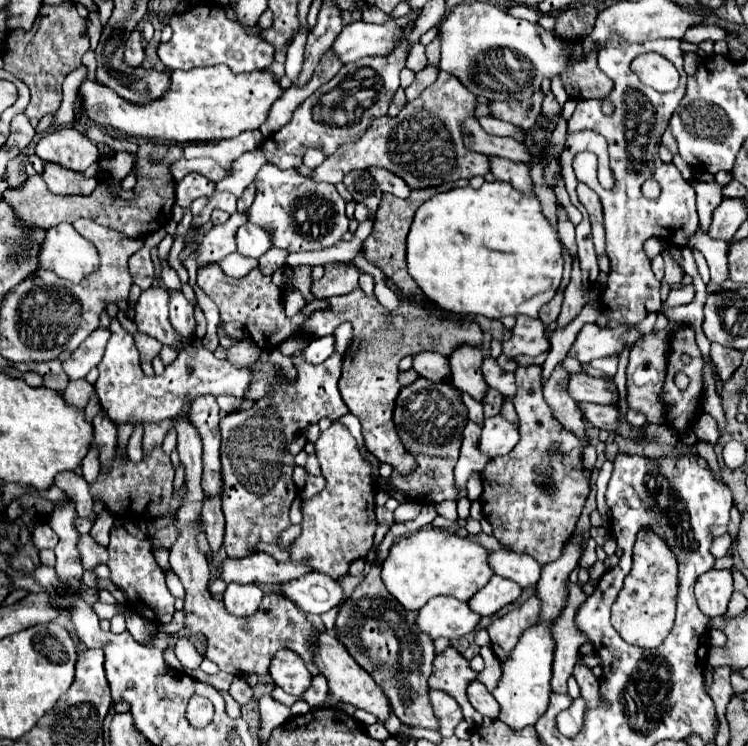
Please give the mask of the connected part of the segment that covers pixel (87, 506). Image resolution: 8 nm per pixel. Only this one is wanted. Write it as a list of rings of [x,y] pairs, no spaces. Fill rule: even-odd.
[[[61,473],[61,475],[57,475],[55,485],[59,489],[63,489],[69,495],[69,499],[75,503],[79,517],[95,521],[97,515],[93,511],[93,499],[89,495],[89,485],[83,477],[79,477],[77,473]]]

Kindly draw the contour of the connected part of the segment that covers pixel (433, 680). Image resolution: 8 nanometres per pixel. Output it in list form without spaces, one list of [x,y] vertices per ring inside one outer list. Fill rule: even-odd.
[[[449,645],[433,661],[433,675],[429,677],[429,687],[443,689],[449,695],[453,695],[457,699],[457,703],[465,709],[467,723],[475,729],[483,723],[483,715],[471,707],[471,703],[465,695],[465,687],[473,679],[477,679],[477,673],[469,667],[469,661],[455,647]]]

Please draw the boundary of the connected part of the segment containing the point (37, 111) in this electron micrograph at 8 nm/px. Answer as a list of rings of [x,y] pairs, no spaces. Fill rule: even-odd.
[[[65,1],[57,7],[43,5],[33,31],[13,31],[13,35],[7,35],[5,45],[7,51],[3,55],[3,69],[13,73],[31,91],[31,101],[25,115],[29,119],[41,119],[43,115],[59,109],[61,83],[71,71],[81,67],[81,57],[90,48],[90,41],[85,31],[85,19],[77,13],[75,3]]]

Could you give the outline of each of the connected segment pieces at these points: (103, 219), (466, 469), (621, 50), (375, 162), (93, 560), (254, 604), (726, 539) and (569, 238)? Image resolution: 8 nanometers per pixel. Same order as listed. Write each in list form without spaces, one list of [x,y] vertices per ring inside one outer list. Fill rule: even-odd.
[[[143,141],[137,149],[135,197],[129,201],[113,197],[111,189],[105,183],[99,183],[95,191],[87,197],[61,197],[51,193],[39,175],[29,177],[29,181],[19,189],[7,189],[3,197],[23,221],[31,221],[45,229],[51,229],[57,223],[73,223],[79,217],[89,217],[95,223],[115,229],[129,238],[147,237],[171,219],[171,209],[175,205],[175,179],[171,175],[171,165],[183,157],[183,147],[173,145],[173,151],[169,151],[169,159],[165,159],[165,163],[149,167],[149,147],[153,147],[153,141]]]
[[[469,423],[465,427],[463,445],[461,445],[461,457],[459,457],[457,467],[455,467],[459,487],[465,487],[469,475],[475,473],[475,471],[481,473],[485,469],[485,465],[491,461],[491,457],[487,457],[487,455],[483,455],[479,451],[479,433],[481,433],[481,427],[475,425],[475,423]]]
[[[609,39],[605,47],[599,51],[599,67],[605,75],[615,81],[615,89],[611,91],[611,101],[615,105],[613,115],[603,115],[601,101],[579,101],[577,109],[569,121],[569,131],[591,129],[603,135],[609,143],[609,159],[611,171],[615,179],[615,187],[611,191],[603,189],[599,181],[593,181],[591,189],[599,195],[605,213],[605,229],[607,229],[607,255],[609,255],[609,277],[607,285],[601,293],[601,305],[609,319],[623,319],[627,323],[639,323],[647,317],[647,313],[661,307],[659,297],[659,281],[651,271],[651,263],[645,255],[643,243],[649,237],[663,239],[668,244],[686,247],[695,233],[699,219],[695,209],[695,189],[681,177],[673,163],[663,163],[659,159],[659,143],[665,133],[673,111],[679,107],[685,95],[687,73],[683,71],[683,57],[679,51],[679,39],[657,39],[645,43],[631,43],[623,39]],[[653,51],[671,61],[681,79],[679,87],[671,93],[657,93],[653,87],[641,83],[641,79],[631,71],[631,61],[645,53]],[[647,179],[655,179],[661,187],[661,195],[657,199],[647,199],[641,193],[641,185]]]
[[[439,71],[437,81],[427,87],[421,97],[407,103],[397,117],[383,115],[381,119],[375,119],[361,141],[347,143],[341,151],[335,151],[317,169],[313,169],[309,177],[317,183],[337,185],[353,169],[383,167],[405,179],[411,189],[425,189],[457,179],[485,175],[489,171],[489,159],[481,153],[465,149],[461,139],[461,123],[467,117],[473,117],[475,105],[475,95],[467,91],[459,79]]]
[[[81,535],[79,537],[79,555],[81,555],[81,563],[85,569],[93,569],[99,563],[105,563],[107,559],[107,549],[97,545],[91,535]]]
[[[229,583],[223,593],[225,609],[231,615],[253,615],[253,611],[257,611],[261,599],[263,599],[263,591],[255,583],[247,583],[247,585]]]
[[[725,533],[725,535],[721,535],[721,537],[717,537],[717,539],[713,539],[713,545],[711,545],[711,555],[713,555],[715,559],[725,557],[725,555],[727,555],[729,545],[731,545],[731,537],[729,537],[727,533]]]
[[[557,205],[557,231],[559,231],[559,237],[561,237],[561,243],[563,247],[567,249],[567,253],[571,255],[571,259],[577,257],[577,245],[575,245],[575,225],[569,221],[567,217],[567,211]]]

